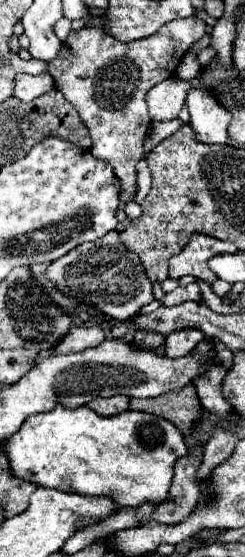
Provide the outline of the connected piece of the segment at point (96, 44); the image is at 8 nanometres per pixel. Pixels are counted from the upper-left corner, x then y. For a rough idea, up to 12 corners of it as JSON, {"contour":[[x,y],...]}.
{"contour":[[197,16],[117,42],[95,18],[49,64],[91,154],[135,194],[145,94],[205,36]]}

